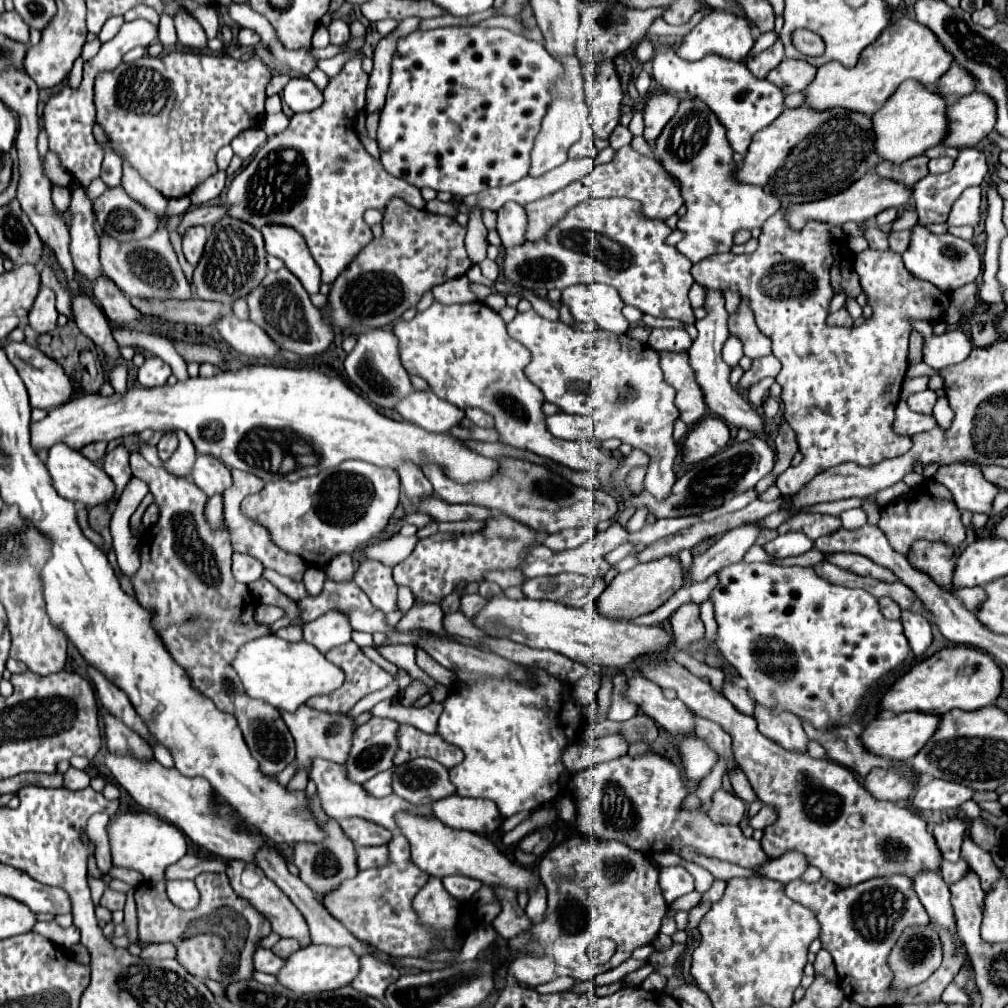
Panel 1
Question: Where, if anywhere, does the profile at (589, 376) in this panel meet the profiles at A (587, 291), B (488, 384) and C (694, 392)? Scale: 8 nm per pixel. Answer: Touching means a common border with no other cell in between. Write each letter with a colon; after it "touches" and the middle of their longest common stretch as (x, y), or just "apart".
A: touches (611, 331)
B: touches (528, 364)
C: touches (669, 384)

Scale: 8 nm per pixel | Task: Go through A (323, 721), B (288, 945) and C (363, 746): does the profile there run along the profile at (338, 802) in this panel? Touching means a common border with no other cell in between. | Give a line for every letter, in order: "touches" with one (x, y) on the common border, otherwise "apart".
A: touches (324, 759)
B: apart
C: touches (348, 778)

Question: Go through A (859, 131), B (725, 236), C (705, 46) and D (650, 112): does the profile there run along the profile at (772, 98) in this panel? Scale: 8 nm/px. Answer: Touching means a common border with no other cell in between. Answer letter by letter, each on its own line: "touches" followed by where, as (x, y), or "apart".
A: touches (761, 129)
B: touches (716, 119)
C: touches (705, 56)
D: touches (670, 91)

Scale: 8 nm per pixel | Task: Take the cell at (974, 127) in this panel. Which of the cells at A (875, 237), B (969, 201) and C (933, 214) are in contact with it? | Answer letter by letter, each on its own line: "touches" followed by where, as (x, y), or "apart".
A: apart
B: apart
C: touches (967, 146)

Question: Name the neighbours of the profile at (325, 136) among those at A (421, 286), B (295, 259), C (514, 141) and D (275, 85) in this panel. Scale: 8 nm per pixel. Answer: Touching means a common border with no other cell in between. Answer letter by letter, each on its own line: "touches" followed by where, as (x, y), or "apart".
A: touches (404, 201)
B: touches (305, 242)
C: touches (397, 176)
D: apart

